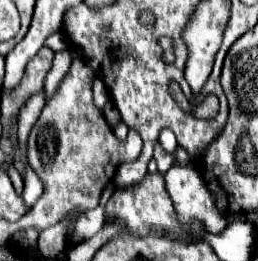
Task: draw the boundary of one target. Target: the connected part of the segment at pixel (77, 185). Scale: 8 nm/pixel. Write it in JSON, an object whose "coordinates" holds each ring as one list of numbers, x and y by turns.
{"coordinates":[[74,59,60,89,46,101,40,119,30,131,28,161,44,183,44,193,18,221,18,231,30,227,46,229,66,219,74,209,94,209,102,189,114,179,118,165,134,161,142,151,142,141,136,131,130,131,124,141,114,135,104,113,92,101,92,77,94,71,82,59]]}

